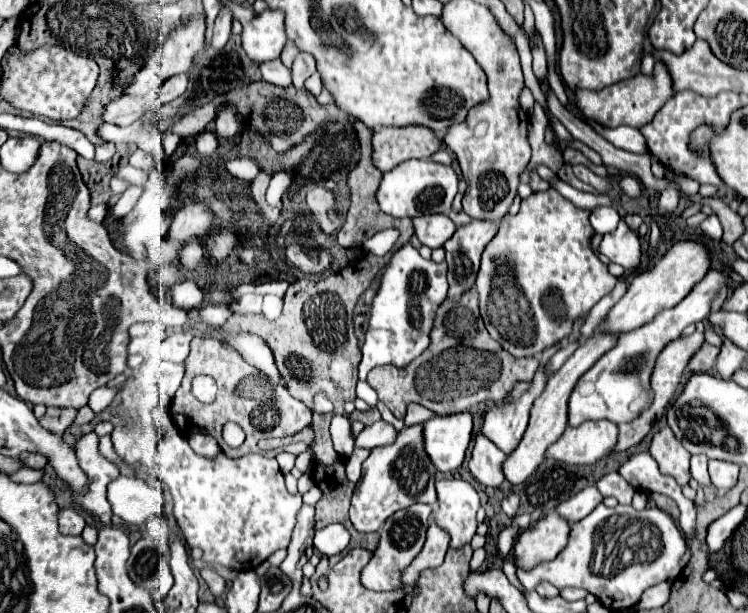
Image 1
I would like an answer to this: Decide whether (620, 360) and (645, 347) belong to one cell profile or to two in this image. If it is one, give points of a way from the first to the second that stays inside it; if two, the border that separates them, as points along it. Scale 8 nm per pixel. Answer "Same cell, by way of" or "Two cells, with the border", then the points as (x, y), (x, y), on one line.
Same cell, by way of (628, 347)

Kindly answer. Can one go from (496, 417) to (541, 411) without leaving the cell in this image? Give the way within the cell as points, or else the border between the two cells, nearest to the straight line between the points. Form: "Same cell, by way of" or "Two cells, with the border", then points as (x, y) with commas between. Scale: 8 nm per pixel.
Two cells, with the border (507, 457), (516, 450), (518, 444), (522, 441), (529, 424), (532, 404), (536, 398), (542, 395), (545, 383), (548, 381), (548, 376)

